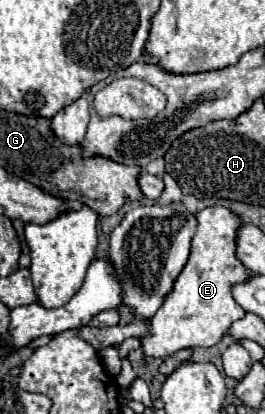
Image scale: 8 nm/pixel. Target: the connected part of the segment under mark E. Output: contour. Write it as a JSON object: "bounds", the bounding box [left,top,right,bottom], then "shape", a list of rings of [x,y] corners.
{"bounds":[139,207,249,359],"shape":[[[207,207],[197,213],[197,233],[191,241],[191,255],[175,279],[171,293],[165,295],[159,311],[147,319],[149,333],[139,337],[145,357],[165,359],[179,349],[213,347],[245,311],[235,303],[231,285],[241,281],[249,271],[235,257],[235,233],[241,221],[225,207]]]}

